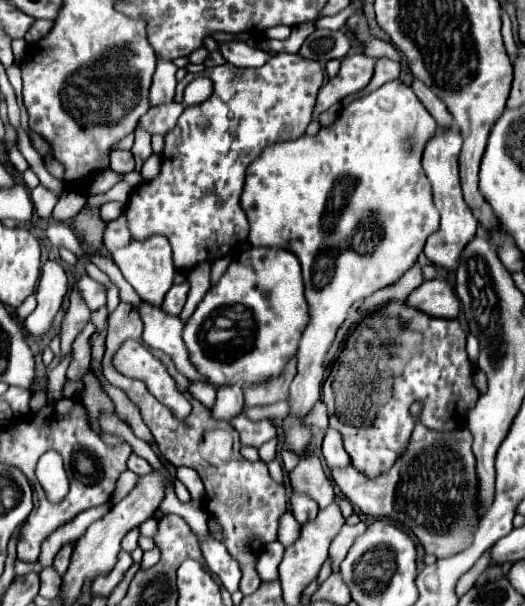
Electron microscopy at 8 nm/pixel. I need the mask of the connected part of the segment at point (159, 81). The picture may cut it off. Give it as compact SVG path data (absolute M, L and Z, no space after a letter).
M160 58L156 64L152 88L150 88L150 102L152 106L158 106L164 102L164 98L174 98L174 88L176 88L176 64L172 60Z

